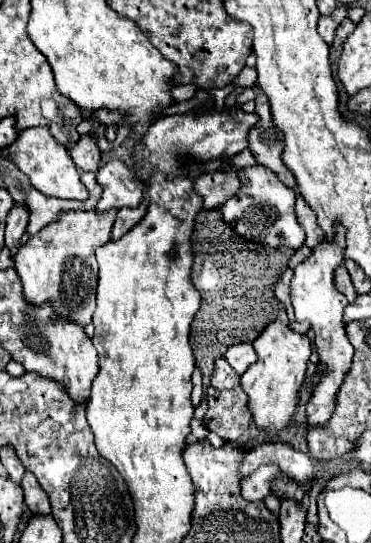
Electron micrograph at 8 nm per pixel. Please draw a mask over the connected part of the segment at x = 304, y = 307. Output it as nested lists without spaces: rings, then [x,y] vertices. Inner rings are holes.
[[[336,226],[334,232],[334,240],[322,240],[318,246],[312,248],[312,254],[306,256],[304,262],[300,262],[294,268],[294,280],[292,280],[292,306],[294,306],[294,314],[296,320],[308,320],[316,332],[316,352],[320,356],[320,362],[324,362],[328,366],[328,372],[322,376],[320,384],[314,388],[308,404],[306,404],[306,422],[308,424],[322,424],[330,418],[332,410],[334,410],[334,402],[336,402],[336,392],[344,380],[344,374],[348,372],[350,364],[352,364],[352,354],[354,348],[346,338],[344,332],[344,308],[348,304],[346,296],[342,296],[338,292],[338,288],[334,288],[334,270],[342,264],[344,256],[342,256],[342,236],[344,236],[344,228]]]

